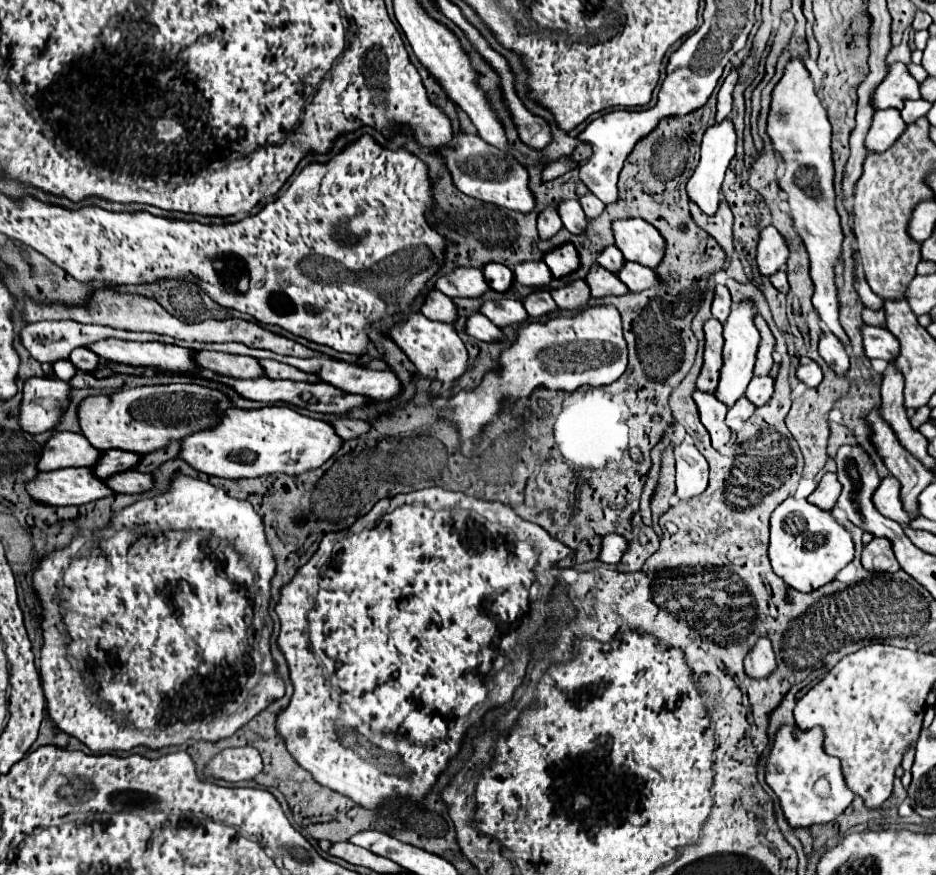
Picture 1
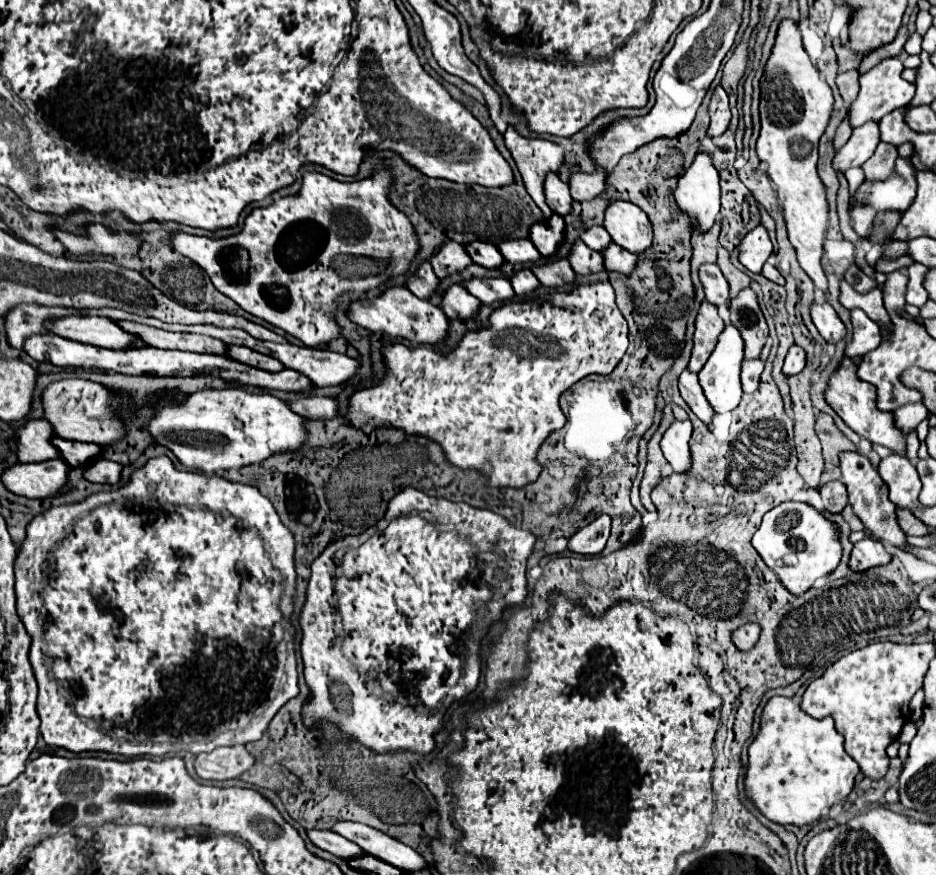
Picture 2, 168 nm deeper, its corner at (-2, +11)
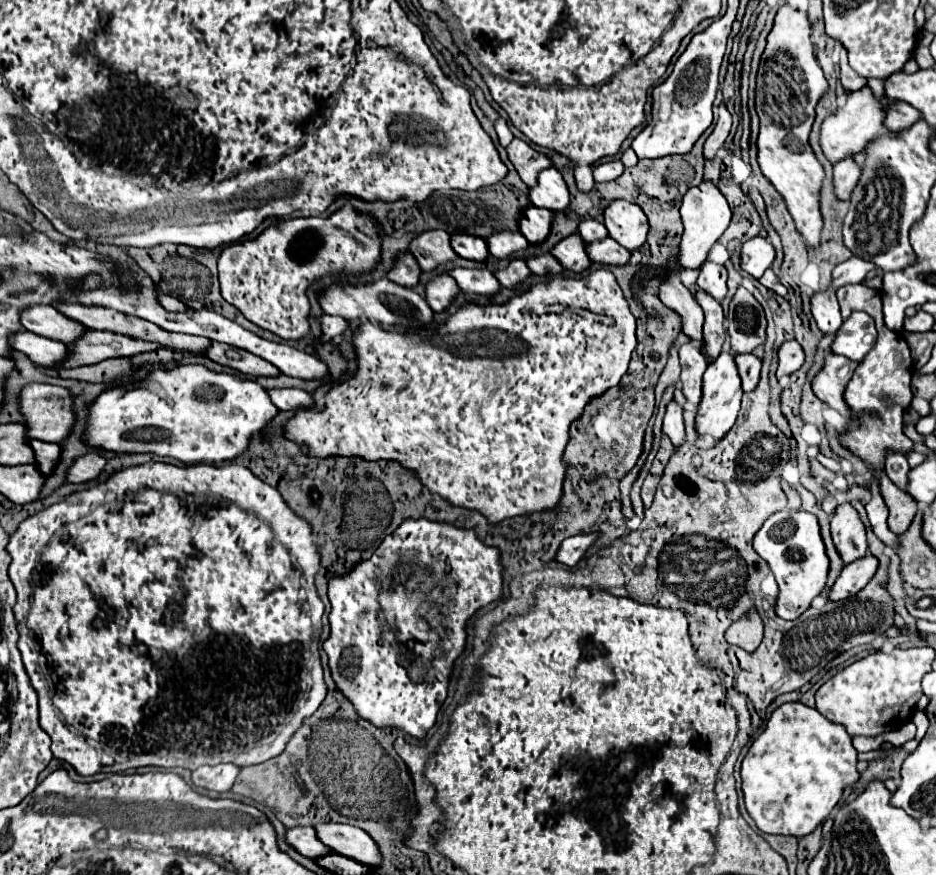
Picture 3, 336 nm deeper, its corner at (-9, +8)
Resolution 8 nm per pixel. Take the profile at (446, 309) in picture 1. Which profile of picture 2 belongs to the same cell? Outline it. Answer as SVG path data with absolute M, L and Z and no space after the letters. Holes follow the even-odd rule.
M422 262L418 266L416 274L406 280L406 288L418 298L430 298L430 294L436 290L436 286L438 286L438 278L432 272L430 262Z

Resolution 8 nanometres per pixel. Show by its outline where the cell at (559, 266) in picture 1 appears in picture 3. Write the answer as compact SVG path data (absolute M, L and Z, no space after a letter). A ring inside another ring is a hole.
M531 205L531 209L527 209L527 213L523 213L523 221L519 221L519 227L529 243L539 245L549 237L551 223L553 223L553 211Z

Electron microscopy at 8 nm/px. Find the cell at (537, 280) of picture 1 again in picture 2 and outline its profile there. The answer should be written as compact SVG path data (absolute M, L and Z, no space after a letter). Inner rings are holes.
M530 240L500 242L498 250L500 250L500 254L504 254L504 260L512 262L512 264L530 264L540 258L540 252L536 252L536 248Z

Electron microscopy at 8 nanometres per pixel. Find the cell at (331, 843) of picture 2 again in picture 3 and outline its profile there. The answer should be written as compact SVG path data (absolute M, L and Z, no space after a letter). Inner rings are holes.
M313 827L287 829L287 843L293 845L301 855L311 857L311 859L319 859L319 857L325 857L331 853L331 847L327 847L325 843L319 841Z

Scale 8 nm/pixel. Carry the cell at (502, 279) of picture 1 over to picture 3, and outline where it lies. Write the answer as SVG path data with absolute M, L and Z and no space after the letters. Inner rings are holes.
M467 235L451 237L451 245L459 253L459 257L465 257L465 259L487 261L487 257L489 257L487 241L483 241L481 237L467 237Z

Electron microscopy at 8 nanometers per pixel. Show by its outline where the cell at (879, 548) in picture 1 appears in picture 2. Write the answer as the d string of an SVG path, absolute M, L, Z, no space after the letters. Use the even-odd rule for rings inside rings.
M864 538L862 542L854 544L848 566L854 572L864 572L868 568L888 564L888 562L890 562L890 554L884 550L884 546L872 538Z

